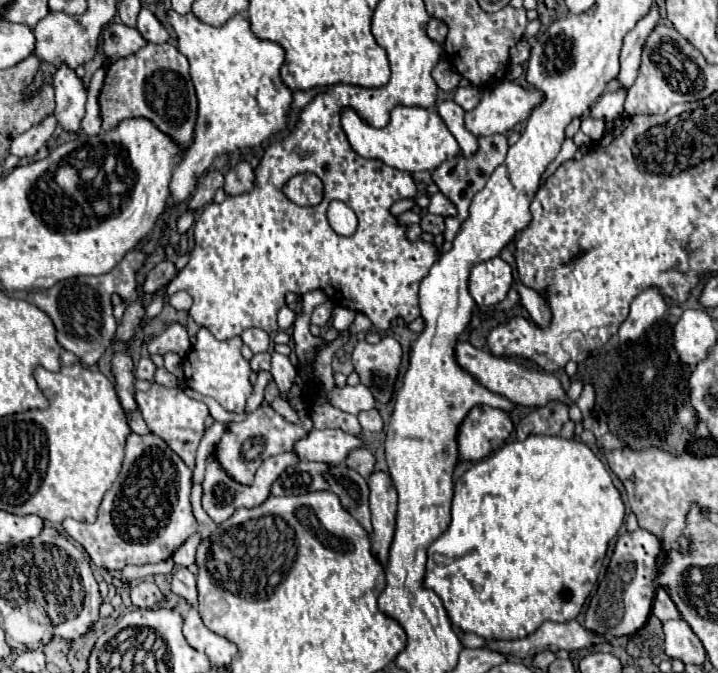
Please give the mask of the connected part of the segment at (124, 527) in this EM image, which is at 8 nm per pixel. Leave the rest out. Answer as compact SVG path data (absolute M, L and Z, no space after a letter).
M131 433L127 437L125 447L125 461L119 477L115 479L113 487L105 493L97 521L92 524L65 519L61 525L73 537L77 543L83 545L83 549L89 553L91 561L97 567L103 567L107 571L121 571L125 565L143 565L143 563L159 563L173 555L173 551L183 545L183 541L197 531L197 521L191 513L191 469L181 461L177 453L173 453L167 443L155 435L137 435Z

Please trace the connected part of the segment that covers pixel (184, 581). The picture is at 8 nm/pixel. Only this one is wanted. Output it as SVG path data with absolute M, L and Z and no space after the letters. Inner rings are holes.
M181 567L171 577L171 591L179 597L183 597L189 605L197 603L197 587L195 587L195 575L189 573L189 569Z

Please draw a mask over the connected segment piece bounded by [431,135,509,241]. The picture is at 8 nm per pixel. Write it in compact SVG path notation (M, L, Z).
M491 135L491 137L477 137L477 143L479 143L479 149L471 155L471 157L465 157L463 153L453 157L453 159L447 159L445 163L441 163L433 173L431 173L431 179L433 183L439 187L439 191L453 203L453 207L457 209L455 215L447 215L445 217L445 241L453 241L457 237L457 233L461 231L461 225L465 223L467 215L469 215L469 203L473 199L473 195L489 181L491 173L505 161L505 155L507 155L507 149L509 149L509 143L507 143L507 137L505 135Z

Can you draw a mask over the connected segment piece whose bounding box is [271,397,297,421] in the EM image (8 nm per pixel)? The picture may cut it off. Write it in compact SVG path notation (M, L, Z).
M275 397L275 399L273 399L273 403L271 403L271 407L273 407L279 415L283 415L285 419L289 419L289 421L297 421L297 413L293 411L293 407L291 407L285 399Z

